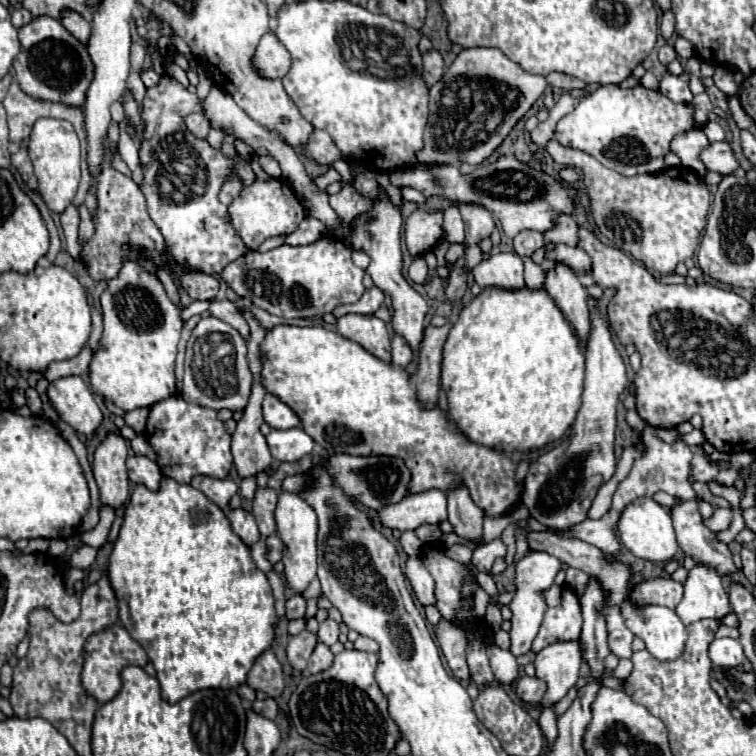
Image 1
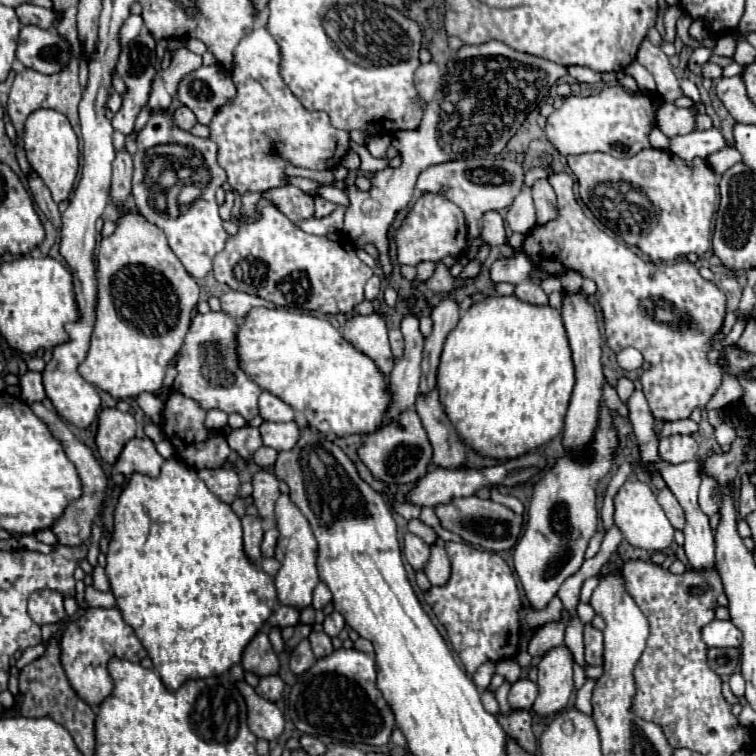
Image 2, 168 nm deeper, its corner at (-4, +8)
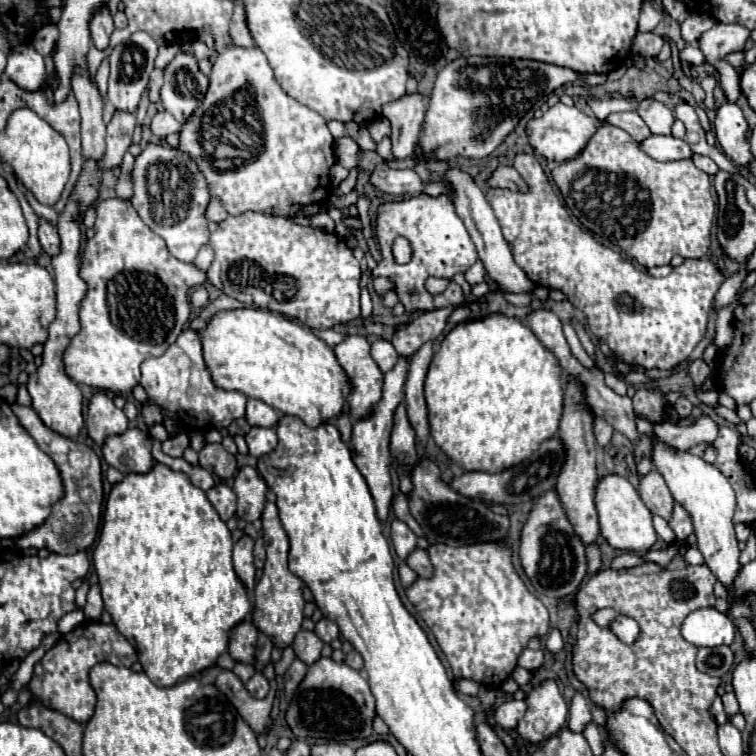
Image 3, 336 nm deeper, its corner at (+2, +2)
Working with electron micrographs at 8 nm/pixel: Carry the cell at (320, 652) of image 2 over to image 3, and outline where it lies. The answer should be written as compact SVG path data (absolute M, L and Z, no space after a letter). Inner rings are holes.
M300 630L294 638L294 652L308 666L320 658L322 646L324 646L324 642L314 632L308 632L308 630Z

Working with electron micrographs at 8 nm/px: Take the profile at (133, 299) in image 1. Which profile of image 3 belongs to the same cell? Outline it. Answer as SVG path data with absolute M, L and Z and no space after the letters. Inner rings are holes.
M110 198L96 204L96 234L88 240L82 254L80 276L88 284L88 294L80 302L80 324L82 330L72 338L68 350L64 352L66 374L78 382L92 388L126 394L140 384L140 364L146 358L162 356L170 344L176 342L178 334L184 330L190 318L188 290L206 282L206 274L196 266L184 264L172 258L166 250L164 240L156 236L138 216L130 200Z

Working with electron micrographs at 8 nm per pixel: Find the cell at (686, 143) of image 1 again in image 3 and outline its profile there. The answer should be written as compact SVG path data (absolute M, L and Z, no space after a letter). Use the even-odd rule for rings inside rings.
M642 100L638 110L636 110L642 120L648 124L648 128L652 130L652 134L672 134L672 124L674 124L674 112L656 100Z

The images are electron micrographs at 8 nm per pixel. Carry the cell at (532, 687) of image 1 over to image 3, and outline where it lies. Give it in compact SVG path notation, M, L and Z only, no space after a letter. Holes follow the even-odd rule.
M506 700L496 706L494 718L498 726L502 726L504 730L512 730L518 726L518 720L524 716L524 712L526 712L524 700Z

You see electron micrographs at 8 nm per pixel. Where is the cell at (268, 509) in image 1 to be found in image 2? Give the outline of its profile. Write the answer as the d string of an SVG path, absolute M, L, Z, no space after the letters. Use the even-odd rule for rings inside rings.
M258 470L252 476L252 498L254 506L258 508L258 514L262 520L274 520L274 502L280 496L278 490L278 478L270 474L268 470Z

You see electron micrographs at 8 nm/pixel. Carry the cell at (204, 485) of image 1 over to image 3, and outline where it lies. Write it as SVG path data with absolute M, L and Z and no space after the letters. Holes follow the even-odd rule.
M216 484L206 492L206 498L214 506L214 510L220 514L220 518L226 522L236 512L236 494L226 484Z

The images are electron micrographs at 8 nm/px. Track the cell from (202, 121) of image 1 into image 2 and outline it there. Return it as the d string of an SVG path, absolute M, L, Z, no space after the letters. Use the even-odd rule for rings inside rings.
M180 106L180 108L176 108L174 110L174 114L172 114L172 118L174 118L174 124L178 126L178 128L182 128L182 130L190 130L198 120L196 120L196 116L192 114L192 110L190 108L186 108L186 106Z

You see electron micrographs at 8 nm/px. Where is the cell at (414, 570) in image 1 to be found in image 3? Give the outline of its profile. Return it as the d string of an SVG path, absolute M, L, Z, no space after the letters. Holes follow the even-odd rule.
M394 520L390 536L392 536L392 544L394 544L394 550L396 550L400 560L406 560L416 550L416 540L418 538L404 522Z

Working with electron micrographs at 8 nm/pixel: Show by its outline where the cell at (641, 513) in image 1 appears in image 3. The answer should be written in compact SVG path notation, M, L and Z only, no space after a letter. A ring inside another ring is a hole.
M606 474L596 484L596 510L600 518L600 534L608 540L612 548L646 554L656 544L656 530L652 524L652 514L642 502L636 488L618 474Z

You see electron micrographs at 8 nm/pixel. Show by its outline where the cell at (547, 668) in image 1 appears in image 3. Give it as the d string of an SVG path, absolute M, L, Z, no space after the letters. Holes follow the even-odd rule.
M544 680L526 696L526 704L528 710L516 728L520 738L540 742L556 734L564 726L568 716L568 704L562 698L556 680Z

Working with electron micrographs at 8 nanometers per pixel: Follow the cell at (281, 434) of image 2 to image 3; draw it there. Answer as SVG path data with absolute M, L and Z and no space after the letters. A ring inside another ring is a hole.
M252 428L246 434L246 444L248 444L250 456L256 456L256 458L272 452L278 444L276 428Z

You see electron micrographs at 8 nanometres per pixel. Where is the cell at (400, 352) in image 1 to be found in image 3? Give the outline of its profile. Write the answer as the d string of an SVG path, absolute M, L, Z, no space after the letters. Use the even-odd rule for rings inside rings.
M380 338L372 344L372 358L376 360L376 364L380 364L382 372L388 372L388 370L394 368L394 364L398 360L398 354L396 354L392 342Z

